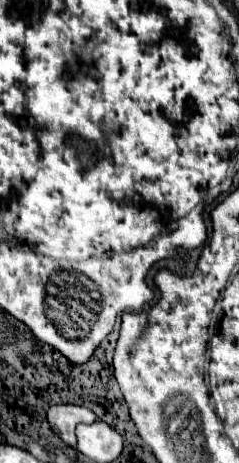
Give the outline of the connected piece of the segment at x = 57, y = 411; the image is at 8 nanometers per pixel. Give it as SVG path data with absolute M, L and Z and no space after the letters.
M53 405L47 409L47 421L49 421L53 433L57 433L61 441L65 441L69 447L75 447L75 443L77 443L75 427L79 423L93 423L93 421L97 421L97 417L87 407Z

